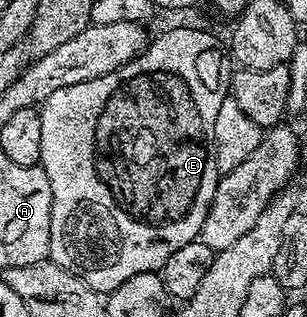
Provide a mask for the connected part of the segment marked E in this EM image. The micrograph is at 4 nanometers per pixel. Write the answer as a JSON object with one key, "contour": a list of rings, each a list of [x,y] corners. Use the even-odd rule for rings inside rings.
{"contour":[[[172,28],[169,32],[162,33],[157,40],[155,37],[155,39],[149,43],[144,53],[138,58],[131,60],[126,66],[122,66],[102,78],[94,78],[90,82],[78,82],[74,86],[62,86],[62,90],[54,90],[54,94],[50,94],[50,98],[45,100],[40,108],[40,117],[42,118],[42,158],[40,159],[40,164],[52,183],[52,226],[54,229],[54,248],[57,253],[60,251],[60,256],[58,256],[59,263],[63,264],[64,267],[68,268],[71,272],[75,272],[76,275],[82,277],[95,292],[107,294],[113,292],[118,286],[122,286],[122,282],[126,282],[126,278],[134,278],[134,274],[154,272],[163,269],[166,261],[168,261],[179,248],[186,246],[191,240],[195,240],[201,235],[204,223],[215,202],[216,192],[220,188],[220,180],[222,177],[220,166],[222,167],[222,159],[217,132],[219,130],[220,115],[223,114],[226,105],[229,103],[230,89],[233,87],[233,84],[234,67],[232,68],[232,60],[228,57],[228,52],[224,49],[223,42],[220,41],[214,33],[203,32],[200,28]]]}

